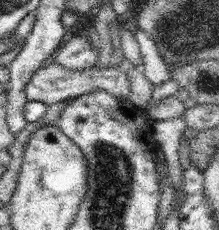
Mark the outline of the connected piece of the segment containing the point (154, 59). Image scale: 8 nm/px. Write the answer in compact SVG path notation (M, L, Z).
M137 27L137 29L135 39L144 53L143 70L145 71L145 78L148 78L154 86L160 86L162 83L171 80L169 66L163 57L155 52L156 48L154 48L150 36L142 28Z

